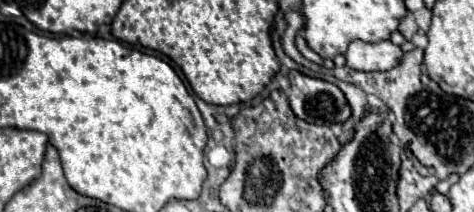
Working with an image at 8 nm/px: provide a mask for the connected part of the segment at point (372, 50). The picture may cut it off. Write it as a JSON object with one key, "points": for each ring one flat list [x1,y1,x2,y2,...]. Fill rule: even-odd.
{"points":[[352,41,346,51,346,65,356,71,388,71,400,63,404,51,392,41]]}

